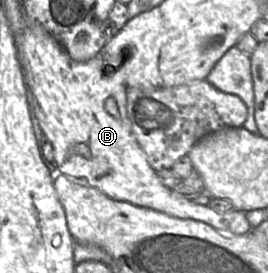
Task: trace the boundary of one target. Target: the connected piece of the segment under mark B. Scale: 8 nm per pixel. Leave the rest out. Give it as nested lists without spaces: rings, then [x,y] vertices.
[[[26,20],[21,36],[17,39],[17,55],[23,70],[25,82],[30,92],[34,113],[38,123],[54,149],[54,163],[58,172],[69,178],[85,180],[87,184],[111,199],[128,202],[136,206],[153,209],[180,219],[204,222],[218,231],[233,236],[251,232],[251,226],[242,211],[233,209],[218,213],[208,206],[196,204],[162,184],[147,157],[139,146],[127,115],[127,87],[122,77],[118,77],[118,67],[111,70],[99,54],[78,62],[69,57],[60,44],[43,28]]]

